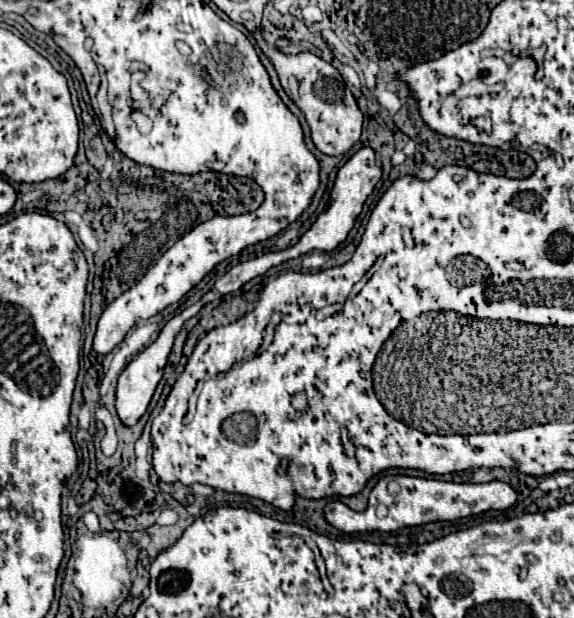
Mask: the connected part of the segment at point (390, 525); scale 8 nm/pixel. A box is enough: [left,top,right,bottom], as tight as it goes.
[323,475,517,533]

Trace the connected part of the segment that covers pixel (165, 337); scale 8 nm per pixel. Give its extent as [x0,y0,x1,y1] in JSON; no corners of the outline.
[115,290,219,427]

